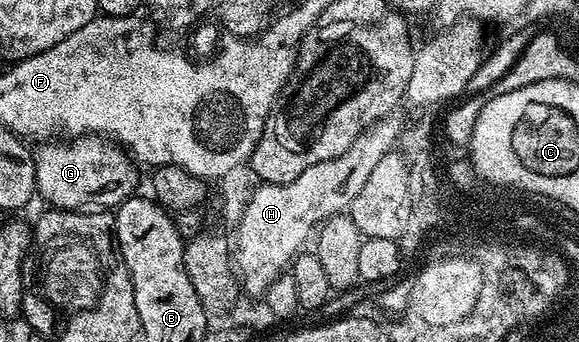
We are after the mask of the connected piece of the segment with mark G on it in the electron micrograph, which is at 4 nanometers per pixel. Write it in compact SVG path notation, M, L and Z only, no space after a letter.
M92 134L76 136L70 142L43 142L34 149L33 155L38 195L43 195L52 209L64 212L114 210L122 201L136 195L140 169L113 140Z

